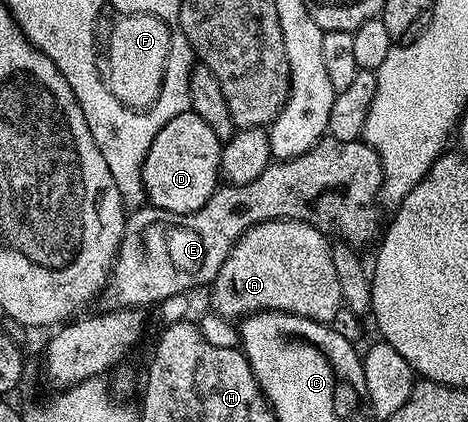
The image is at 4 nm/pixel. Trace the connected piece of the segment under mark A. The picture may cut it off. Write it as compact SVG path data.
M273 219L248 228L214 278L209 310L231 321L261 311L280 311L333 324L344 304L340 277L336 277L336 265L332 265L334 247L326 239L327 232L299 219Z

